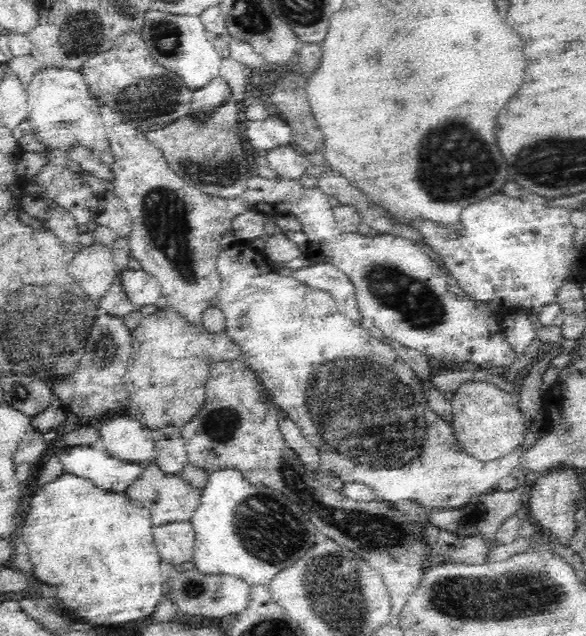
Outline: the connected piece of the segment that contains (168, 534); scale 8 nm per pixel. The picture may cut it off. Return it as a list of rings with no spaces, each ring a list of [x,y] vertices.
[[[189,521],[153,526],[153,538],[161,561],[180,567],[193,560],[195,531]]]

